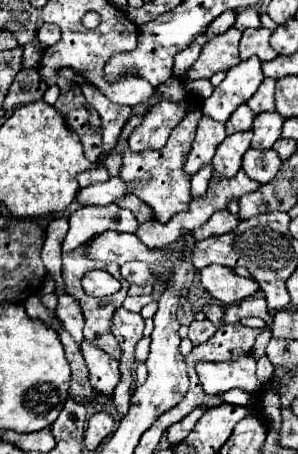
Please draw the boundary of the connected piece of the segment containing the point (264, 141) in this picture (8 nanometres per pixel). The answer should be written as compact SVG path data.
M262 112L254 118L252 126L252 148L272 148L282 134L282 116L278 112Z

